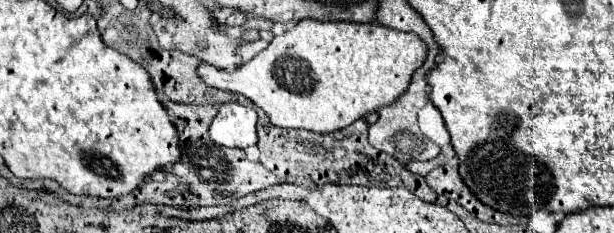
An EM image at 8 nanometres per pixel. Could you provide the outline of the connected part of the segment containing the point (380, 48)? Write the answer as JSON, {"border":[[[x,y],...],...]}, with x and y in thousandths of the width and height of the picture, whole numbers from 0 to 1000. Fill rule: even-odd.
{"border":[[[490,82],[477,124],[454,159],[445,159],[438,202],[415,236],[406,270],[383,305],[363,305],[347,279],[327,279],[327,339],[353,382],[393,399],[425,459],[448,545],[503,554],[513,571],[542,571],[591,502],[594,485],[614,476],[621,451],[640,442],[666,365],[673,305],[692,262],[695,202],[676,142],[634,124],[617,99],[568,99],[568,90],[533,90]]]}

